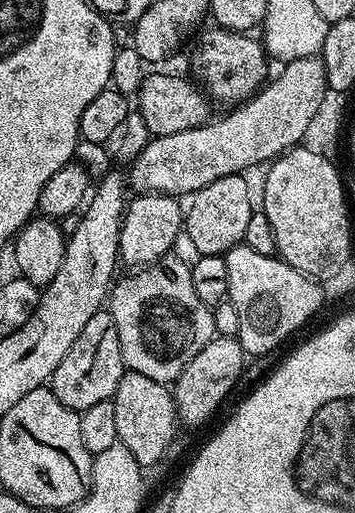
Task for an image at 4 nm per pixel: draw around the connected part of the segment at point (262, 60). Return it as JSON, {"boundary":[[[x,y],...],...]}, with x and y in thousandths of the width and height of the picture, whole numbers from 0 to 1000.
{"boundary":[[[617,51],[600,53],[600,62],[586,62],[552,86],[552,96],[541,101],[541,140],[549,162],[561,166],[589,197],[620,203],[642,203],[637,207],[668,207],[685,203],[687,197],[707,193],[710,187],[735,173],[746,162],[744,146],[755,140],[758,111],[744,99],[741,84],[730,76],[715,74],[718,68],[699,62],[651,62]]]}

